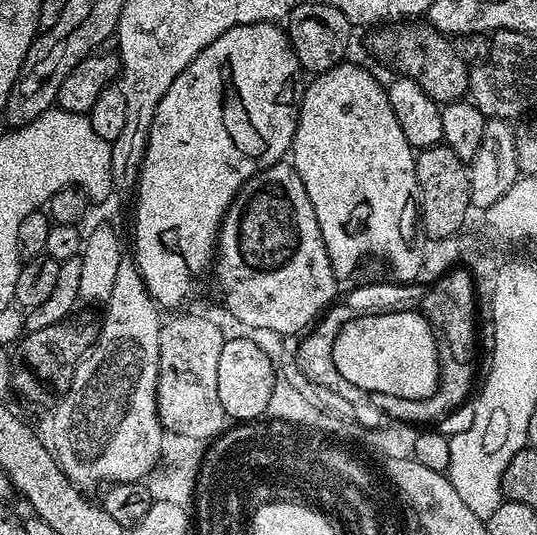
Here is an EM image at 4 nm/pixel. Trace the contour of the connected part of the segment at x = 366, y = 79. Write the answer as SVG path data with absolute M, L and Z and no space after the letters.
M343 62L337 64L332 70L319 72L313 77L310 85L305 85L298 104L298 125L294 131L294 143L292 145L292 163L300 174L300 182L304 182L304 190L308 190L308 198L312 202L312 210L316 210L316 222L320 226L320 234L324 238L324 246L328 250L328 258L332 262L332 270L335 277L350 276L358 268L358 263L365 256L383 256L390 263L394 271L393 279L398 282L414 282L418 280L418 271L421 268L422 255L418 248L414 249L414 243L420 237L420 205L418 203L418 179L414 162L415 149L411 148L408 138L404 138L404 130L400 130L400 122L396 122L396 114L392 114L392 106L386 97L386 88L378 85L378 80L366 68L358 64Z

